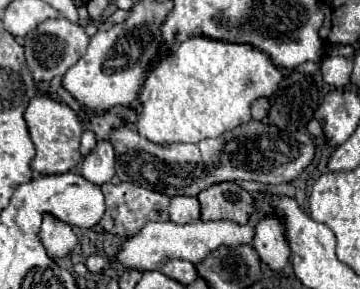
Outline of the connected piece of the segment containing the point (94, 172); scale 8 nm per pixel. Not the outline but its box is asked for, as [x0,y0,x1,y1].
[79,139,115,185]

